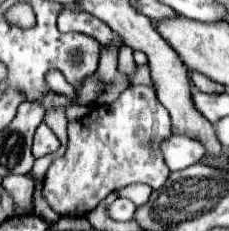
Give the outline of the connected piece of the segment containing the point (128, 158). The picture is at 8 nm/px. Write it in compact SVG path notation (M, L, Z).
M144 84L128 86L116 102L106 106L96 106L88 116L68 124L68 150L46 172L44 188L42 188L44 200L58 214L70 214L70 212L84 214L94 210L110 192L126 188L128 184L144 182L150 188L158 190L170 174L168 166L164 164L164 156L160 156L160 144L170 134L172 130L170 130L168 110L158 102L152 86L144 86Z

